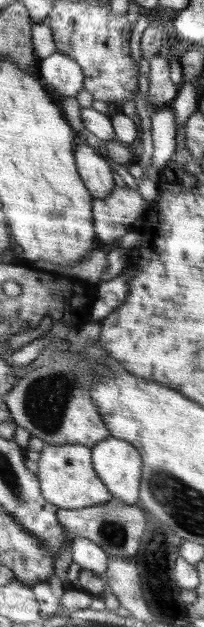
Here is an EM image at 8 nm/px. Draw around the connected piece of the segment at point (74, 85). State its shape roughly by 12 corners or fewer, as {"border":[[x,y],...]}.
{"border":[[58,51],[41,58],[36,74],[54,93],[76,97],[80,64]]}

